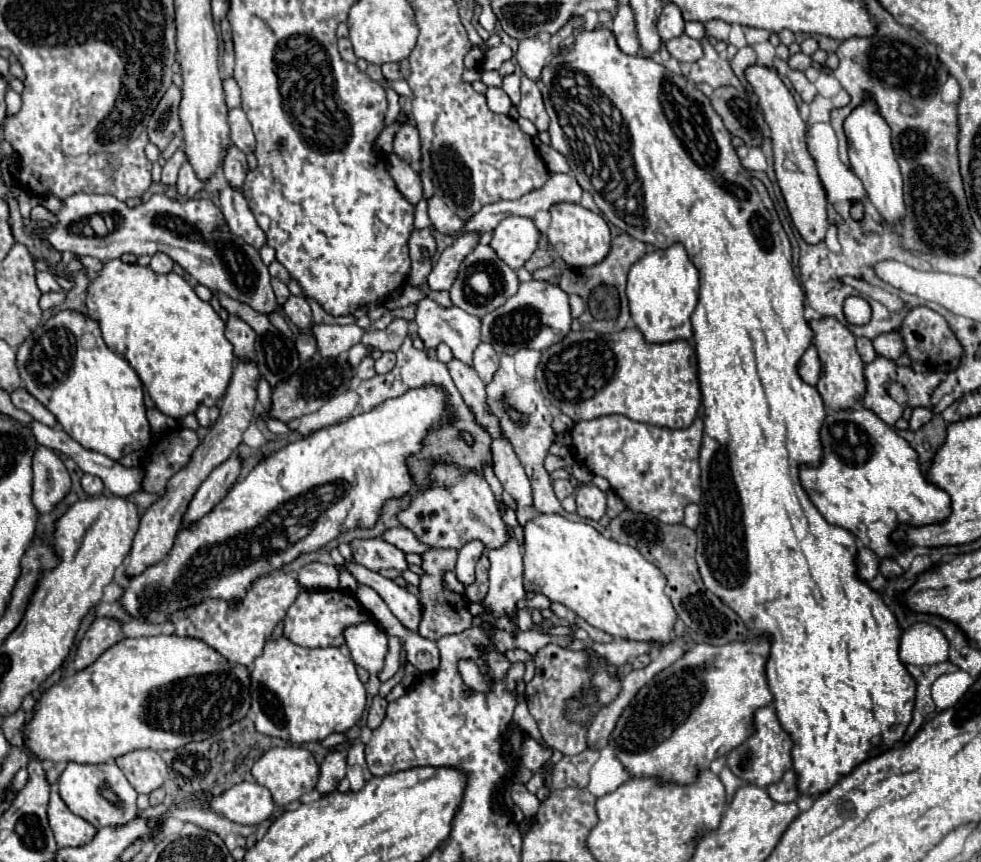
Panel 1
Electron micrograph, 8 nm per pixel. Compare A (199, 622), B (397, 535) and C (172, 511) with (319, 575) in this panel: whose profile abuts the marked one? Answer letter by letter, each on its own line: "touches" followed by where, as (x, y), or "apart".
A: touches (297, 581)
B: apart
C: apart

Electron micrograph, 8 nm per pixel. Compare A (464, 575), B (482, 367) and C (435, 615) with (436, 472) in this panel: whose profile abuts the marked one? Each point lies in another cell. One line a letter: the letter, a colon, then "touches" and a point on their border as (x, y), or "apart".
A: touches (472, 540)
B: apart
C: touches (444, 548)

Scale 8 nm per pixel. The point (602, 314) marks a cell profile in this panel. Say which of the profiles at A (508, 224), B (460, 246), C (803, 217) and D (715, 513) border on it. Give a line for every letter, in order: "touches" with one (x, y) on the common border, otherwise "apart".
A: apart
B: apart
C: apart
D: touches (633, 237)

